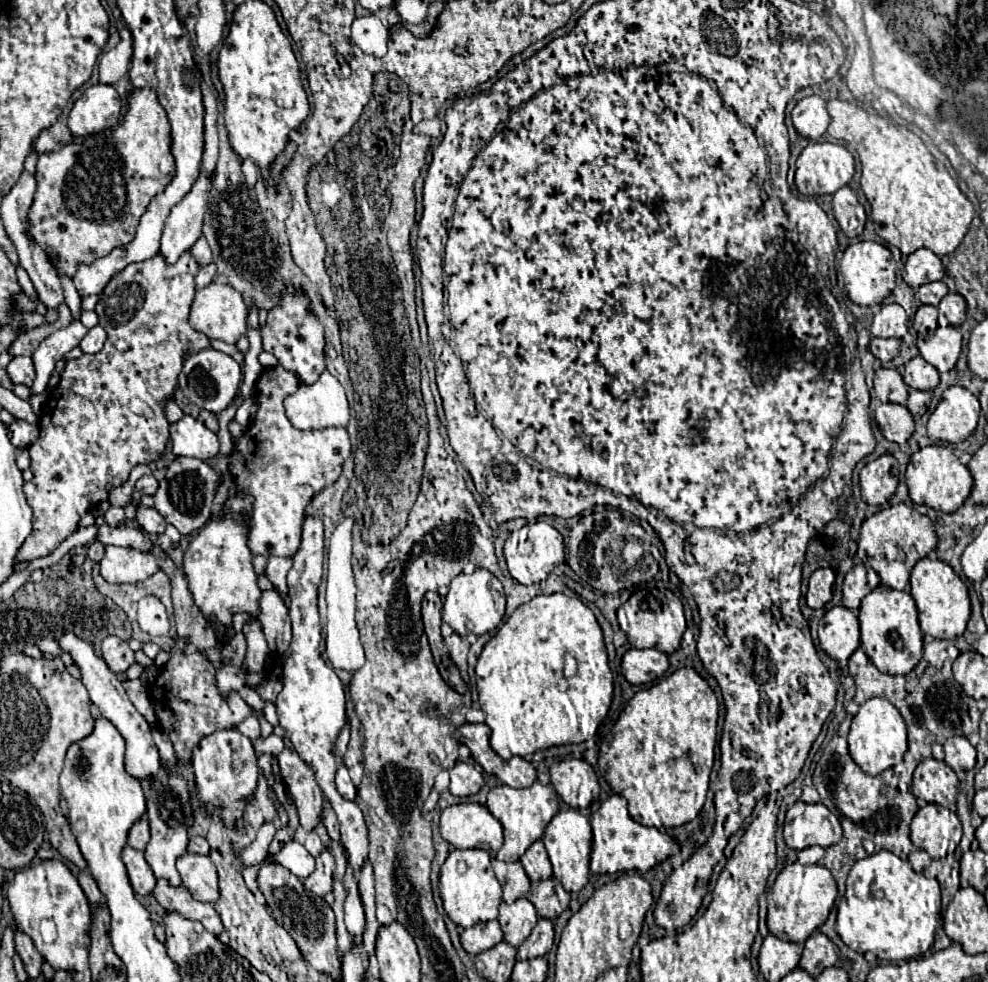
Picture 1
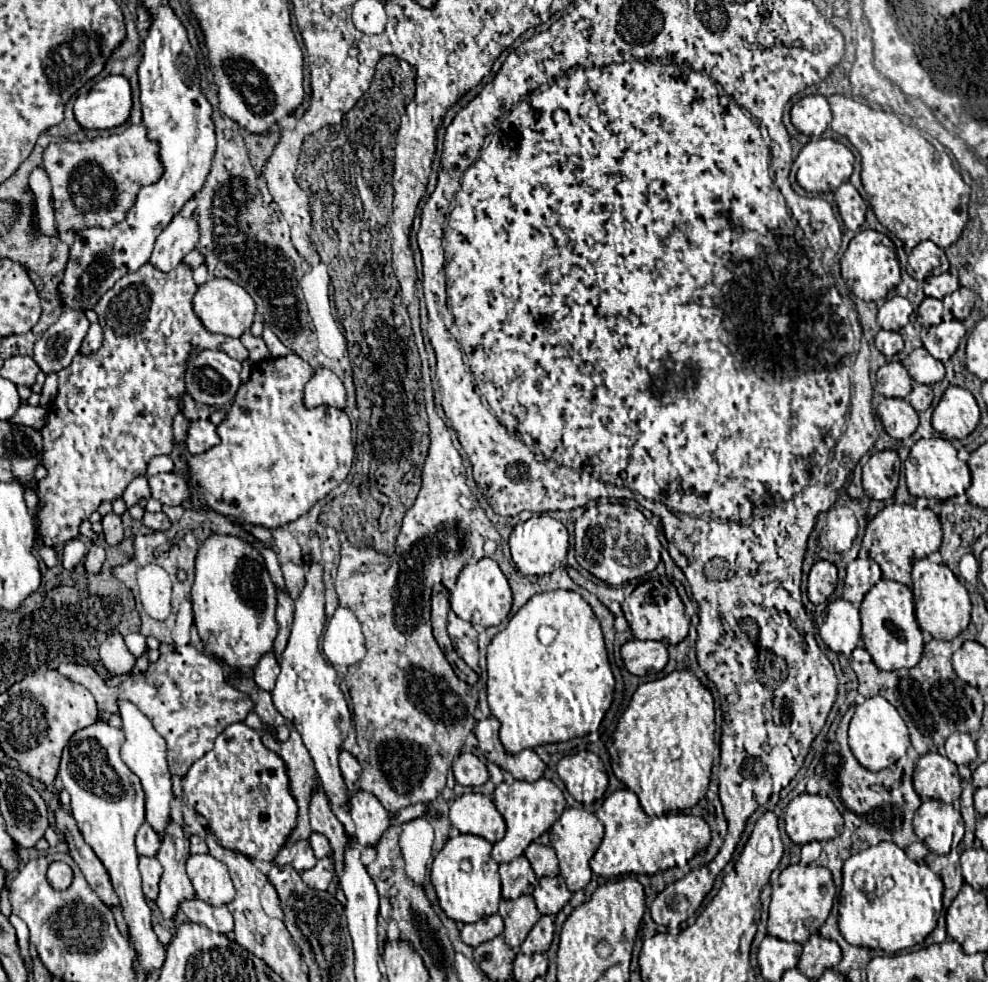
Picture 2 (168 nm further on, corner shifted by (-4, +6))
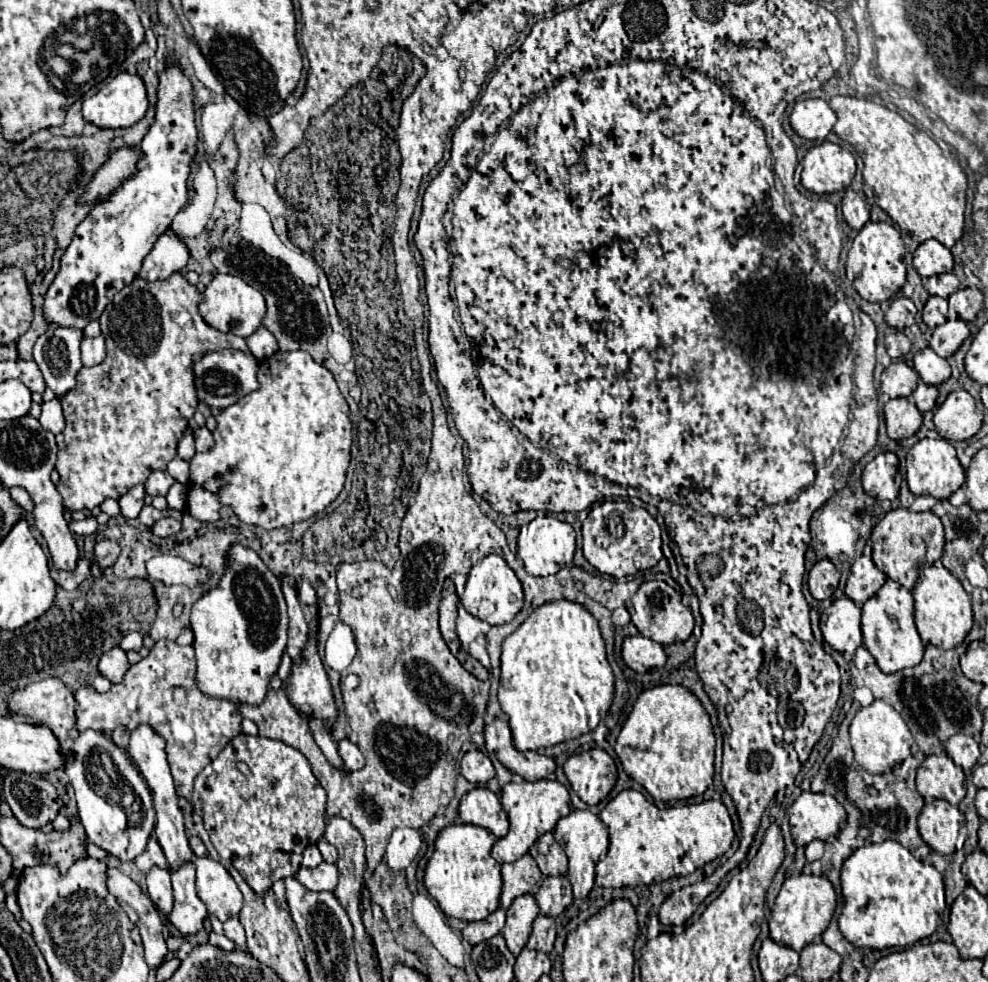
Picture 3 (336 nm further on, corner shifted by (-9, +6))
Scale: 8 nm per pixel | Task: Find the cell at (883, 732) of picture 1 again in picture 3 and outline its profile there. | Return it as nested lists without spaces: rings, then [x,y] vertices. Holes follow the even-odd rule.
[[[878,699],[868,707],[862,707],[850,725],[850,741],[854,749],[854,759],[868,773],[890,773],[896,763],[902,763],[910,755],[914,737],[902,719],[902,715],[886,701]]]

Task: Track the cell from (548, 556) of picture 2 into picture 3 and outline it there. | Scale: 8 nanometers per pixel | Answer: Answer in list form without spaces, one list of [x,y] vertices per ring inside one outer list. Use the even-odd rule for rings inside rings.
[[[538,515],[534,521],[524,525],[518,535],[518,557],[524,561],[524,567],[530,575],[556,575],[564,565],[572,563],[576,549],[576,535],[574,529],[552,515]]]

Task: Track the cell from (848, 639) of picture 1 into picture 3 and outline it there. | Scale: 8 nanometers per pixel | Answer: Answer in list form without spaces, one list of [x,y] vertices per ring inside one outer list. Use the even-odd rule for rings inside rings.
[[[848,597],[836,599],[828,609],[826,621],[822,623],[822,635],[826,643],[844,657],[854,655],[854,651],[862,645],[860,607]]]

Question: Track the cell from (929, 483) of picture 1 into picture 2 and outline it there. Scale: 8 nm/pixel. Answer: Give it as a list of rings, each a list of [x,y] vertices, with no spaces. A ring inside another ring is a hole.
[[[941,437],[919,439],[913,447],[909,457],[905,459],[905,477],[907,489],[915,497],[935,497],[935,499],[951,499],[955,495],[963,495],[971,485],[971,473],[967,463],[957,459],[957,449]]]

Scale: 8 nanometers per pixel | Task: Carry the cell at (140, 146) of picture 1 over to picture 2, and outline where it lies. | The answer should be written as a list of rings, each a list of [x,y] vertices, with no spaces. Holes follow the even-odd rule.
[[[143,123],[131,125],[123,133],[97,137],[85,143],[69,139],[63,143],[51,143],[45,149],[43,165],[53,185],[53,207],[59,231],[79,231],[91,225],[105,229],[113,227],[127,215],[139,187],[155,183],[163,173],[163,165],[159,161],[159,145],[147,139],[147,129]],[[87,175],[91,177],[89,197],[85,195],[83,187]]]

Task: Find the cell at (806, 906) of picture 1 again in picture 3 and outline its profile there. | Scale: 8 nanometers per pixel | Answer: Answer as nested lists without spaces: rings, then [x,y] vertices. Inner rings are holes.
[[[806,873],[788,877],[772,907],[770,937],[780,945],[788,945],[794,951],[802,951],[808,943],[814,941],[814,937],[824,933],[834,911],[836,911],[836,891],[828,881],[828,877]]]

